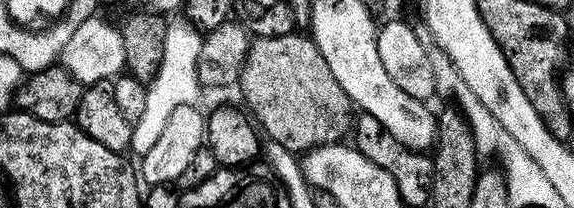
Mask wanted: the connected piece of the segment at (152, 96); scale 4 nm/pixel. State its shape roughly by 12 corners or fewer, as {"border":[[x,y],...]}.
{"border":[[172,18],[163,59],[148,83],[146,111],[134,123],[130,150],[153,148],[169,115],[194,105],[202,34]]}

